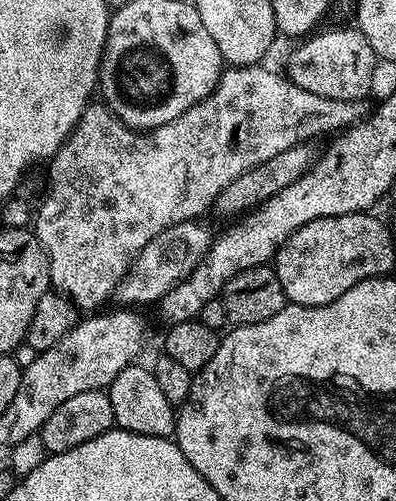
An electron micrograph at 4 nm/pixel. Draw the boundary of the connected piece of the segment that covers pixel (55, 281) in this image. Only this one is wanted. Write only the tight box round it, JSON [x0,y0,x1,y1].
[31,64,367,312]

